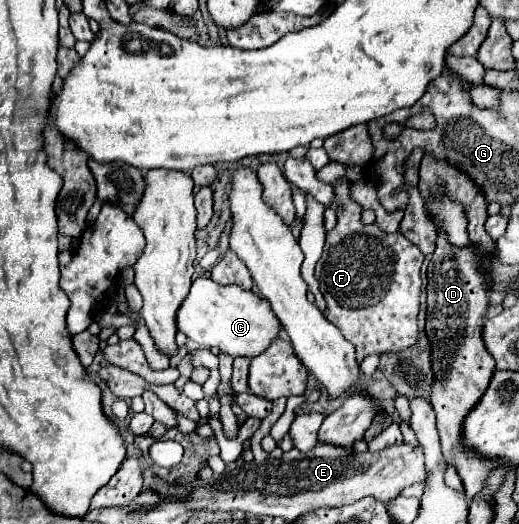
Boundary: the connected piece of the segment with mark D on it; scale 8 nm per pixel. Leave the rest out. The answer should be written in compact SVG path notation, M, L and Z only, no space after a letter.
M433 154L423 156L421 168L419 168L419 192L425 200L429 200L429 190L433 184L443 184L445 194L453 200L459 200L465 206L467 220L469 220L469 236L475 242L471 248L451 248L447 244L443 232L439 230L437 236L437 250L433 252L433 258L427 268L427 338L431 342L433 350L433 372L435 382L431 388L431 406L437 414L437 430L441 436L443 456L447 462L451 462L465 488L465 496L471 502L485 486L487 476L497 466L503 466L503 460L487 460L485 456L479 456L475 450L463 446L463 420L465 416L475 408L475 404L485 394L489 380L495 370L493 356L485 350L481 328L485 322L485 314L489 308L487 300L487 272L479 268L481 256L491 254L495 248L495 242L487 236L483 224L487 220L487 206L485 194L477 184L461 170L457 170L453 164L445 160L437 160Z

